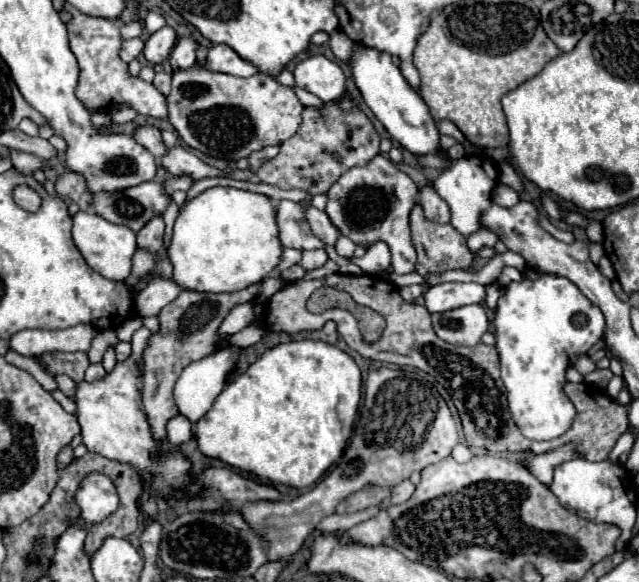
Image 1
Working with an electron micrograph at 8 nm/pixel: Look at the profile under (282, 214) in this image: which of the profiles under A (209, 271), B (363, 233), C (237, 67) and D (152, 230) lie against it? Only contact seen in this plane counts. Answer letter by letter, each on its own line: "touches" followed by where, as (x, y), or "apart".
A: touches (277, 227)
B: apart
C: apart
D: apart

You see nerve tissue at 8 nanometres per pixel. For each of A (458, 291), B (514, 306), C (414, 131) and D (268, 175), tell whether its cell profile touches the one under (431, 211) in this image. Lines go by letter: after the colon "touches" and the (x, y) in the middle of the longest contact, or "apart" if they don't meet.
A: apart
B: apart
C: apart
D: apart

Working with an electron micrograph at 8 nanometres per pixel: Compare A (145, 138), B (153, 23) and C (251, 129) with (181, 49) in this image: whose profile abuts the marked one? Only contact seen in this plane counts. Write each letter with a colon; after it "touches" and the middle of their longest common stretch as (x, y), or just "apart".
A: apart
B: apart
C: touches (185, 69)

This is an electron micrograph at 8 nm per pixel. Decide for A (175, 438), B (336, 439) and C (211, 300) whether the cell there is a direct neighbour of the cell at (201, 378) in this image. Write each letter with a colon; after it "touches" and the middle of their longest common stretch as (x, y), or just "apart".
A: touches (186, 417)
B: touches (213, 401)
C: touches (181, 372)

